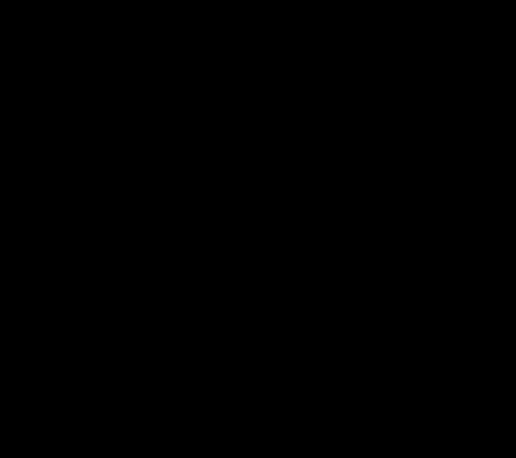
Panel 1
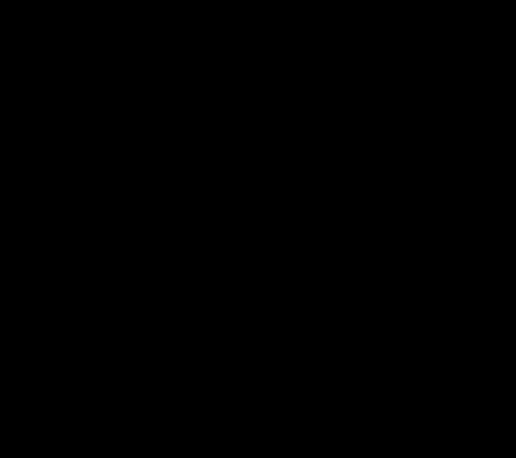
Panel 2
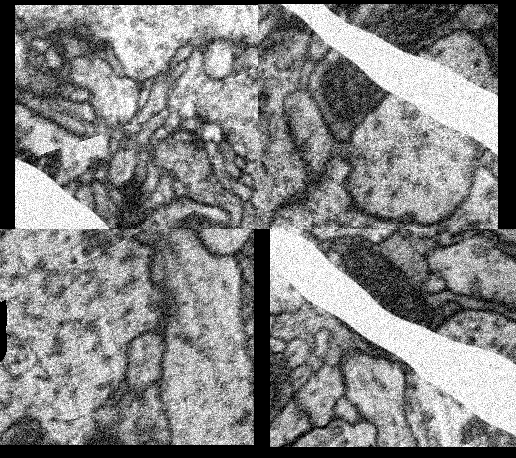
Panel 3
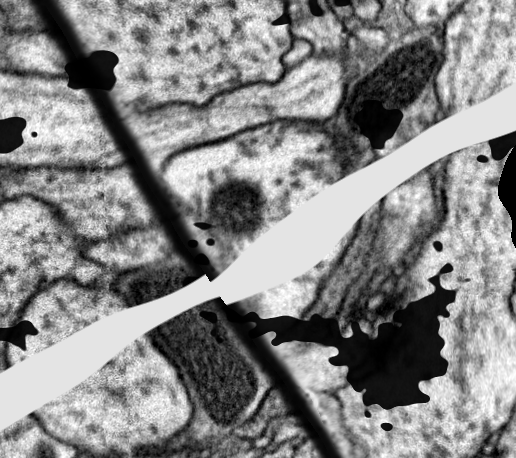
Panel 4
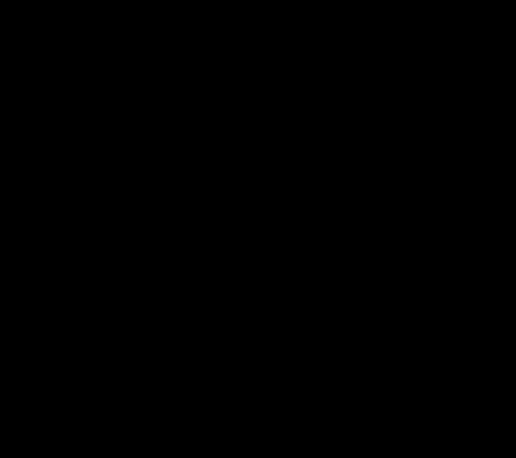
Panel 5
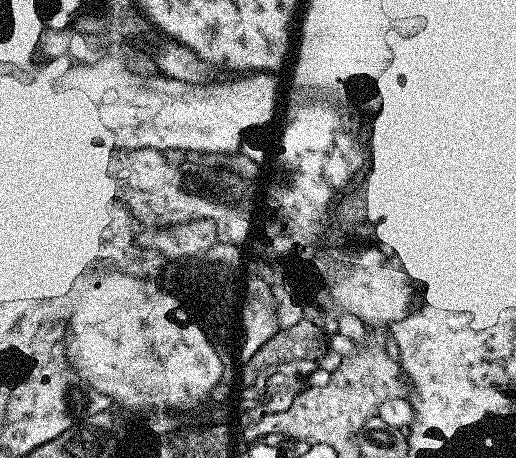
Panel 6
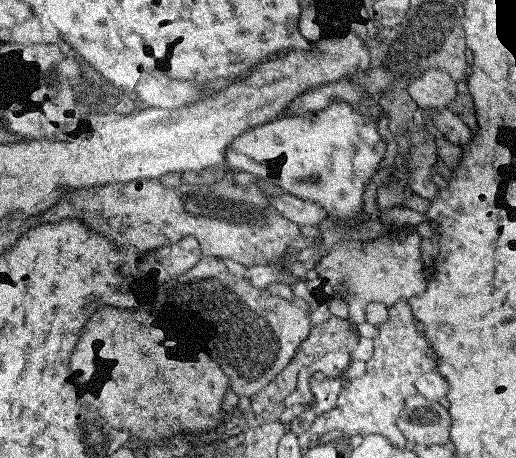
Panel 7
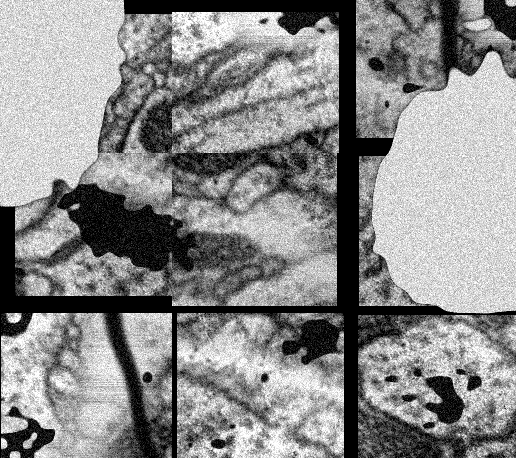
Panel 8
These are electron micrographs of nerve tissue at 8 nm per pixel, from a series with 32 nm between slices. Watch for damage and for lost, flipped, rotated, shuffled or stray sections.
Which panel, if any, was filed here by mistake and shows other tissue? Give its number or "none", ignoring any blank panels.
none

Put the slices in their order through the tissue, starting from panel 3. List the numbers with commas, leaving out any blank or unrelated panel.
3, 4, 6, 7, 8

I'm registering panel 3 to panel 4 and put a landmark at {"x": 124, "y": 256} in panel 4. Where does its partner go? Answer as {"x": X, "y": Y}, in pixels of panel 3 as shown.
{"x": 317, "y": 134}

